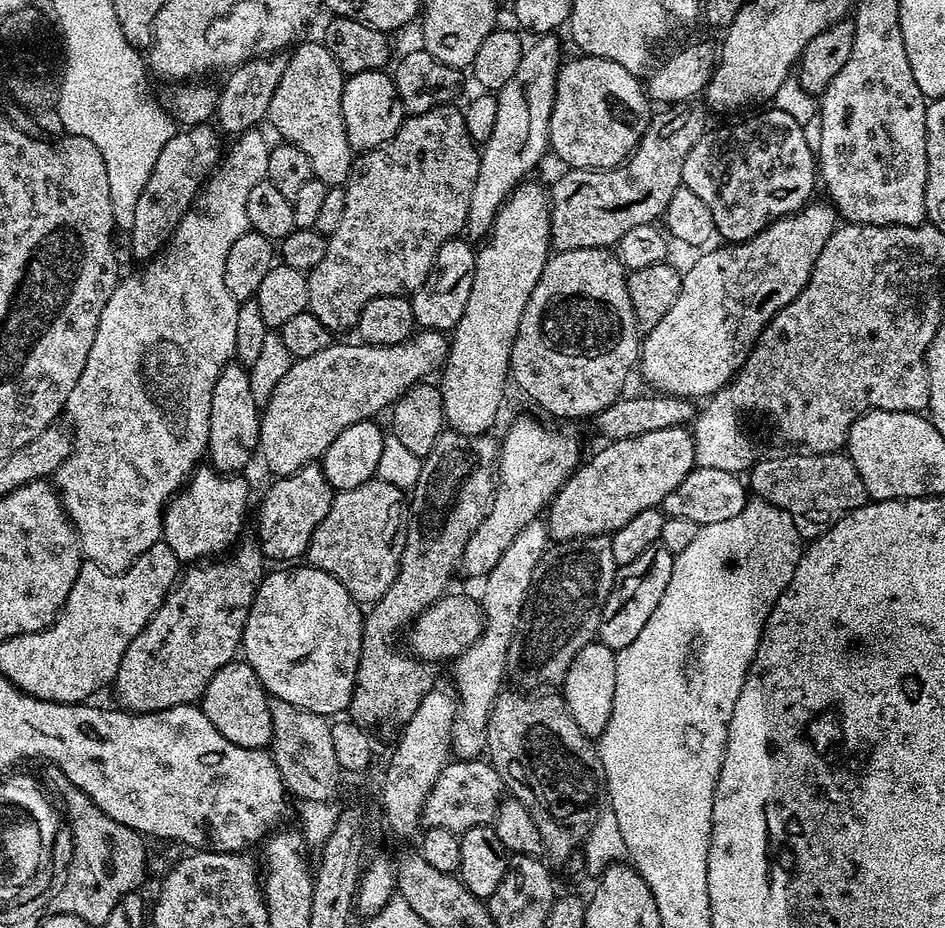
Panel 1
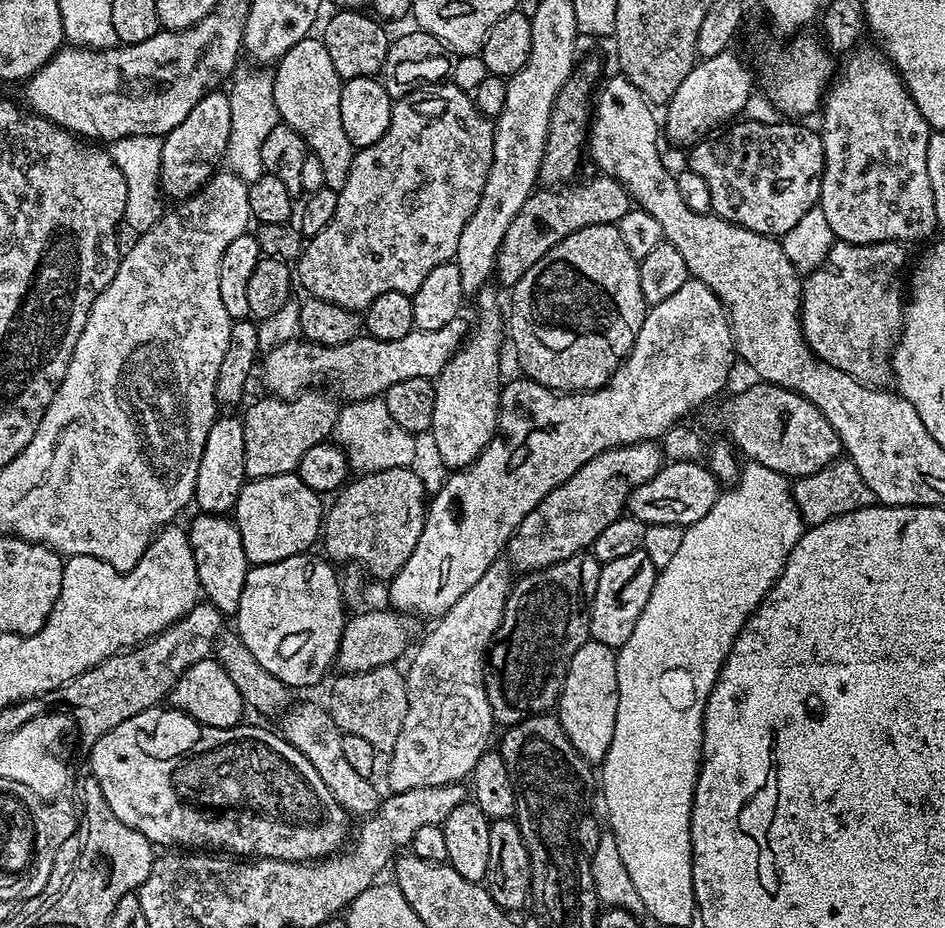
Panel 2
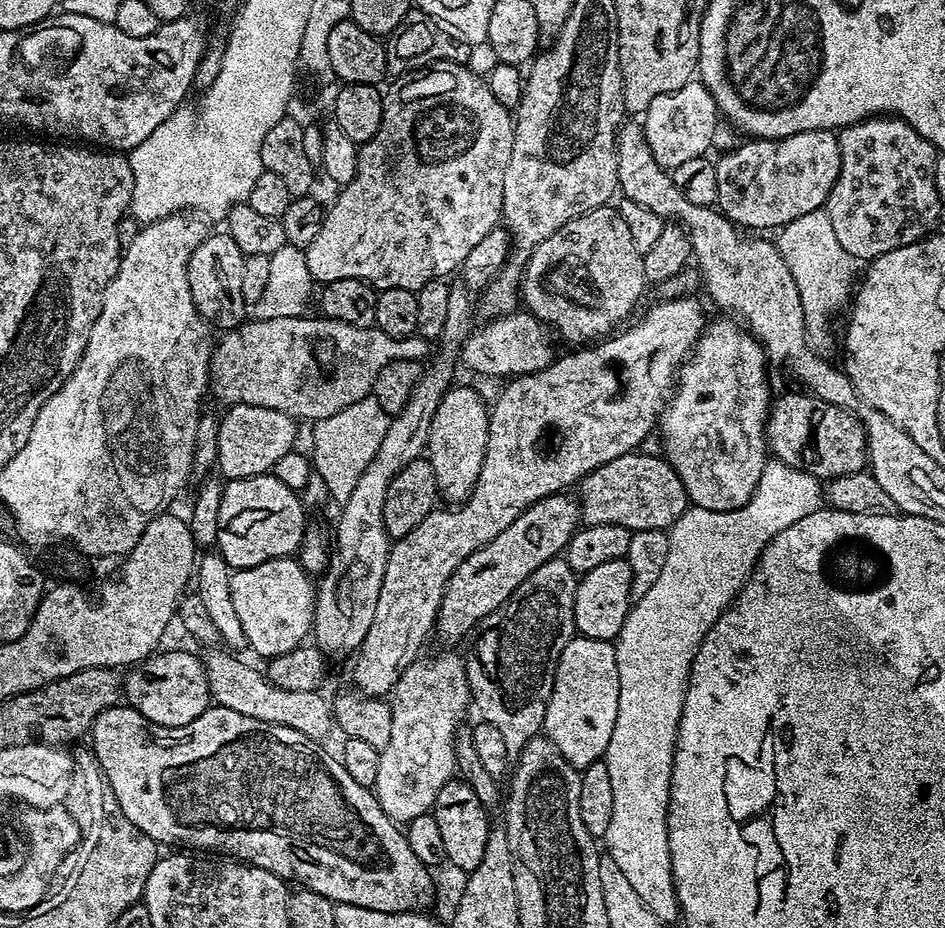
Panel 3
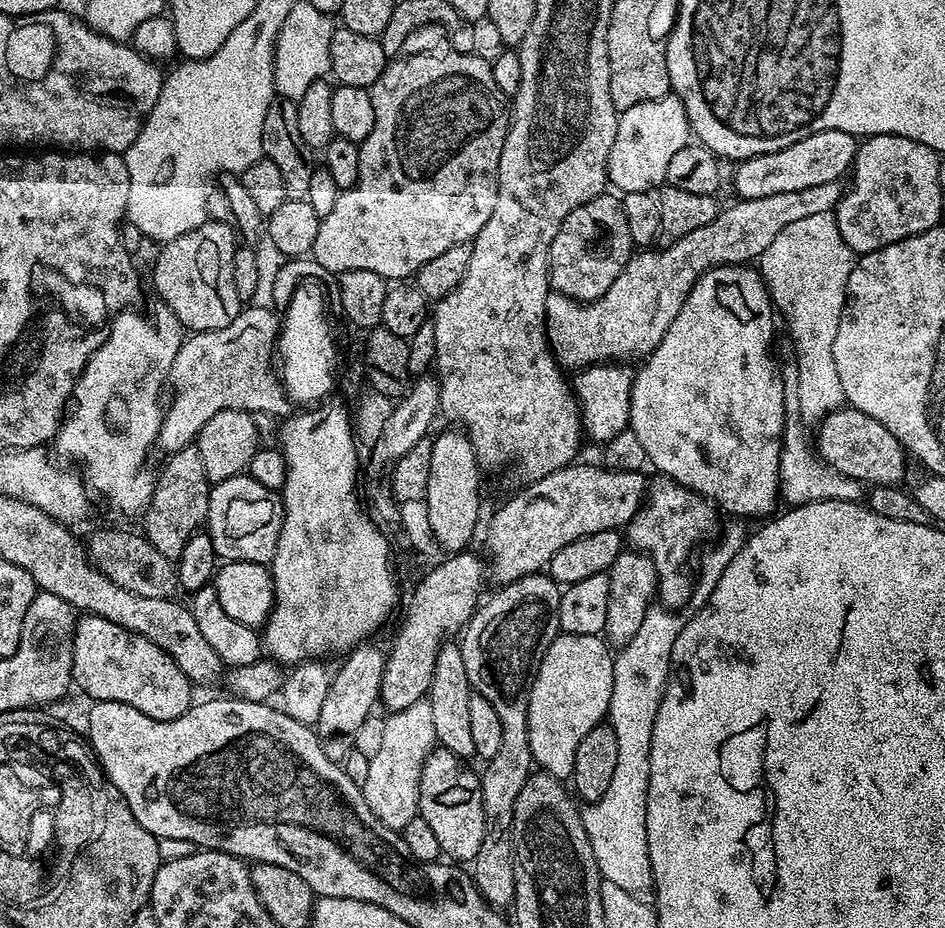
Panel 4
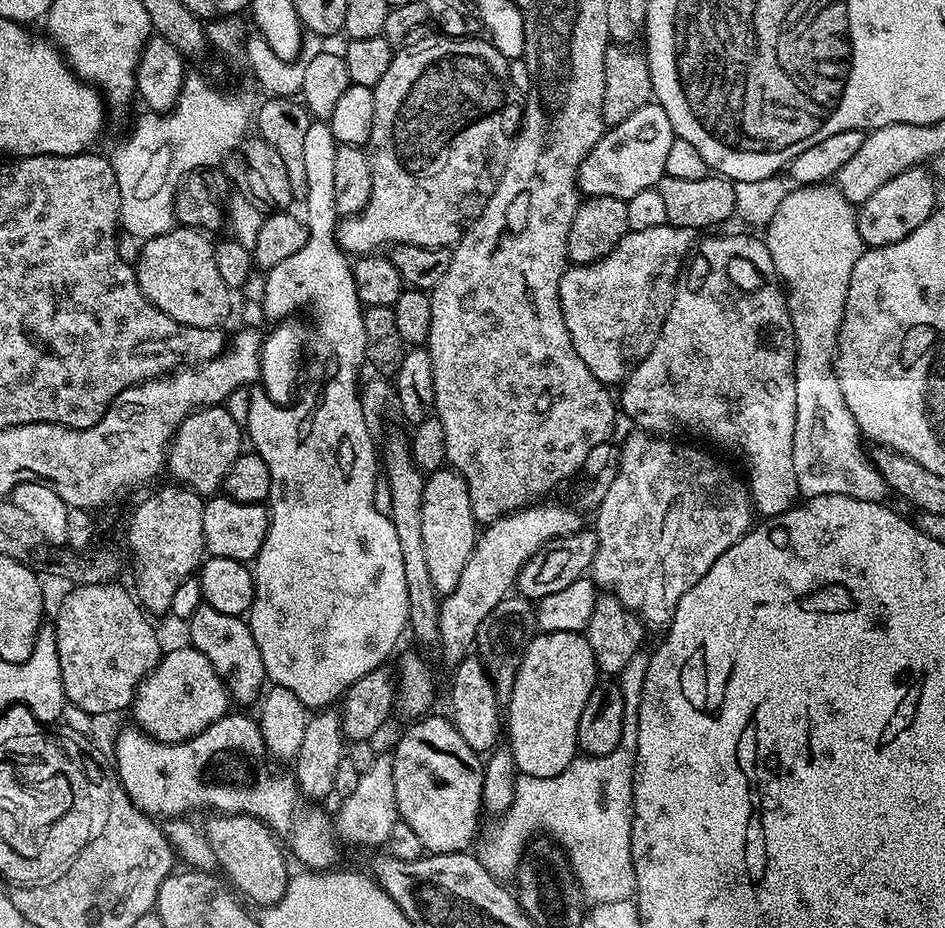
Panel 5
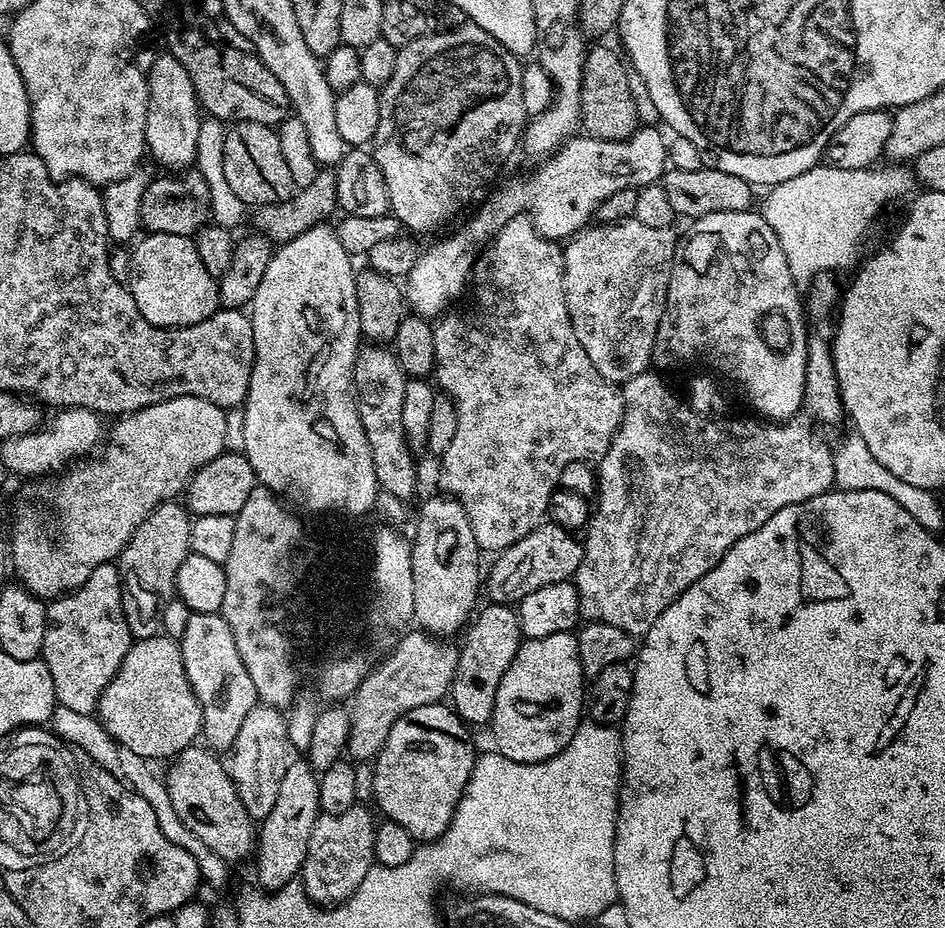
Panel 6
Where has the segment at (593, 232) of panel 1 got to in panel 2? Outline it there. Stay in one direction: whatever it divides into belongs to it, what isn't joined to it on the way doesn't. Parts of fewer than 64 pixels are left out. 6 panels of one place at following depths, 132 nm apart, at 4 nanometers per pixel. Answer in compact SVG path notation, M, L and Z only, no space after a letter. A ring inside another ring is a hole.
M596 174L593 180L584 180L581 184L569 182L563 186L544 186L533 191L528 201L514 214L514 222L510 222L510 230L506 230L506 238L502 238L502 246L496 259L495 279L500 279L504 290L510 290L562 238L574 234L574 230L582 230L582 226L595 224L619 225L622 214L630 207L630 197L619 182L612 177Z

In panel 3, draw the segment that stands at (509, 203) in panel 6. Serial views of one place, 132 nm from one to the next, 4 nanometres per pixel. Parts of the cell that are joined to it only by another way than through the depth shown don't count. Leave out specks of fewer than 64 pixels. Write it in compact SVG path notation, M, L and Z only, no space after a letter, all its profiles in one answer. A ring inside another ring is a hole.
M693 78L686 86L670 94L658 94L642 116L642 135L658 166L669 170L682 166L690 158L705 155L716 136L718 109L710 90Z

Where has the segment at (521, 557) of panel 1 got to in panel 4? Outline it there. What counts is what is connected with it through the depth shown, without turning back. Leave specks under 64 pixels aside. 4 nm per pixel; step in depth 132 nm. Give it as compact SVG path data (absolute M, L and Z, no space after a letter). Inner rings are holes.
M427 699L406 706L406 710L393 712L385 719L382 746L378 754L370 757L370 771L363 784L366 806L374 810L374 818L390 830L399 832L418 814L420 807L420 771L436 744L434 721L430 718Z

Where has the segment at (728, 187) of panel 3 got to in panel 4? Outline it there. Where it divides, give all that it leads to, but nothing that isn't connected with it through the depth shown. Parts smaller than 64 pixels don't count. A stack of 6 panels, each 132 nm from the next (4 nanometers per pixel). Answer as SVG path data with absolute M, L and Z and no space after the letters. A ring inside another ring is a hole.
M822 130L818 134L810 134L810 138L802 138L802 142L794 142L794 146L739 161L735 165L736 177L732 180L736 187L735 195L741 200L770 198L770 194L790 194L790 190L807 190L810 186L823 186L826 182L840 180L849 175L852 164L856 161L857 147L857 137L846 134L846 130Z

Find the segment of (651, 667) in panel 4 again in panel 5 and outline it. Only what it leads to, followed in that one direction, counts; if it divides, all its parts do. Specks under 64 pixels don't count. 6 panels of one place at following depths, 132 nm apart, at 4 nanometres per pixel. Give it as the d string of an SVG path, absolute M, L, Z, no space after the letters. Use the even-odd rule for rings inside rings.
M644 650L634 654L618 677L620 688L627 697L627 708L621 742L616 749L605 756L577 755L570 766L554 778L517 775L512 805L495 819L498 821L485 836L483 833L479 837L474 848L474 855L497 880L511 881L524 858L528 841L537 834L547 834L568 853L576 883L589 905L633 899L636 879L630 854L632 779L636 769L638 710L648 658L649 653Z

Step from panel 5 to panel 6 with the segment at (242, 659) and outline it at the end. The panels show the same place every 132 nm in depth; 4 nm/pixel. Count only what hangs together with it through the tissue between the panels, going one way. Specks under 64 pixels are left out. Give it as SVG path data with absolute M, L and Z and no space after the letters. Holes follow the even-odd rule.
M193 612L190 622L186 624L184 635L179 637L178 643L182 662L186 666L186 676L190 678L194 694L202 706L203 739L208 739L205 740L207 747L213 750L231 749L232 743L238 738L238 730L242 727L242 721L245 720L246 714L250 714L250 710L255 708L258 703L254 682L250 682L250 674L246 670L246 666L242 664L242 654L238 654L234 634L219 612Z

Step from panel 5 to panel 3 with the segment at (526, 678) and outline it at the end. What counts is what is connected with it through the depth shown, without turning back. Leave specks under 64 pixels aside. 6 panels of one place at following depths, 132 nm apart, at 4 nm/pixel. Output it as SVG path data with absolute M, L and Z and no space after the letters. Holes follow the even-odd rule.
M577 634L572 637L570 642L566 642L566 650L562 650L562 654L558 658L554 690L550 694L550 702L546 706L546 718L544 719L544 727L542 729L543 735L547 736L550 742L554 742L554 746L558 746L562 758L566 758L566 762L570 762L570 766L574 766L577 770L583 770L591 763L599 761L607 753L608 747L614 743L614 718L618 718L618 662L616 661L616 645L610 640L586 638Z

